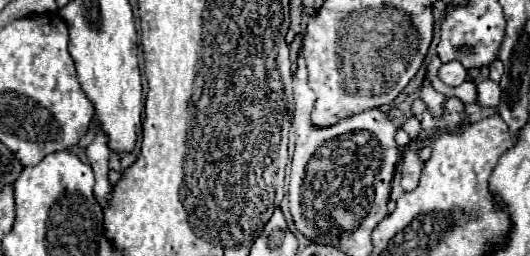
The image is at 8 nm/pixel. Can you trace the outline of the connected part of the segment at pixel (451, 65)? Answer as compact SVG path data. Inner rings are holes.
M449 61L449 63L441 65L439 79L449 87L459 87L467 79L467 71L459 61Z

